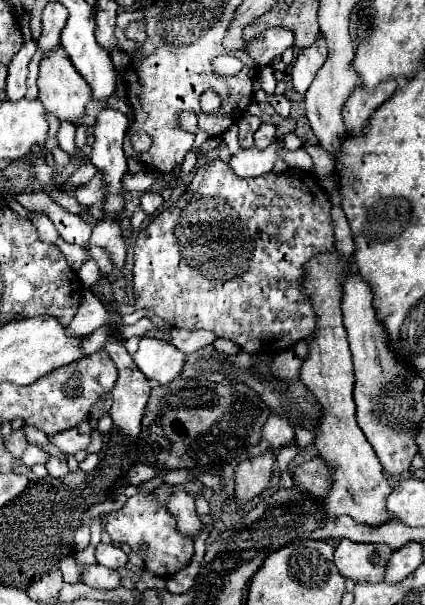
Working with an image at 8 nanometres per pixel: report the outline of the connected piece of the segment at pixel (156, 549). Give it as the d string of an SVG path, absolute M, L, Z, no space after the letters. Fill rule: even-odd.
M138 491L136 495L132 495L126 501L126 505L120 511L114 511L108 517L106 533L110 535L110 539L114 543L128 545L134 551L138 551L140 545L144 545L146 549L140 551L144 557L144 569L148 573L164 577L164 579L178 573L180 569L184 569L192 555L192 541L178 533L176 519L172 517L172 513L166 507L152 503L150 491Z

